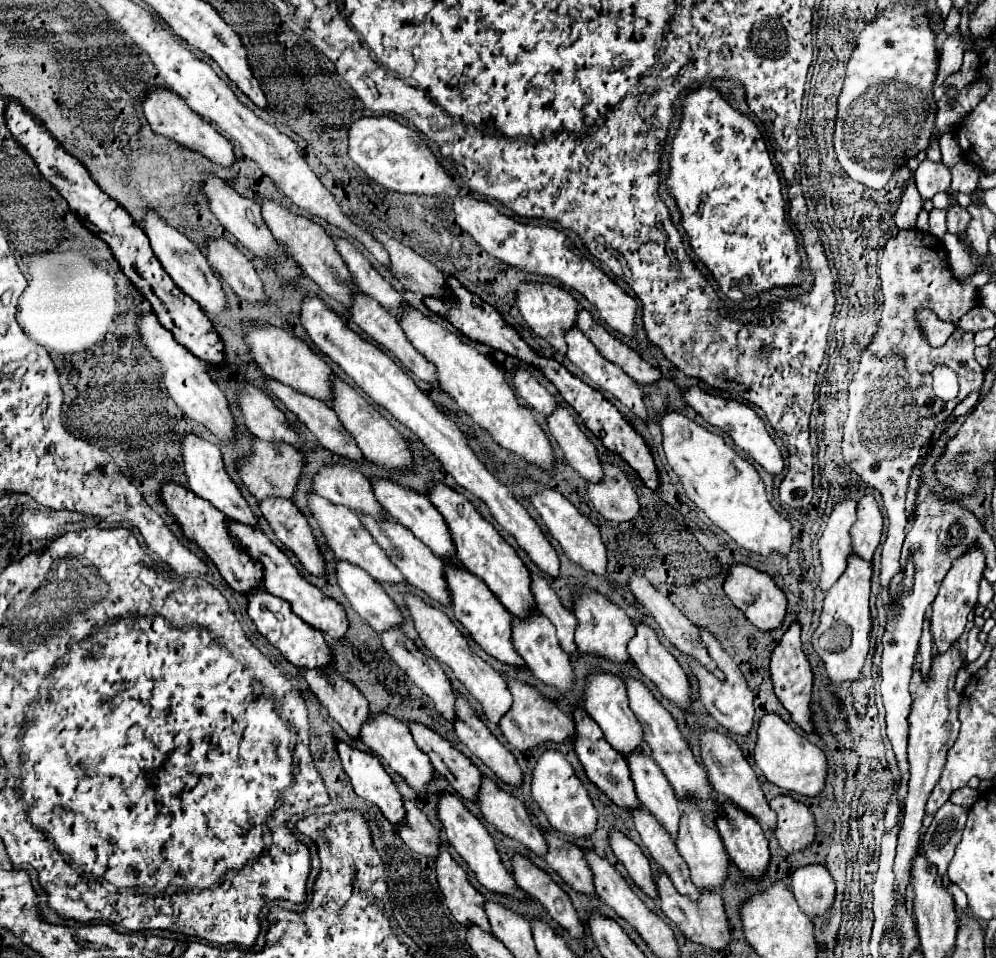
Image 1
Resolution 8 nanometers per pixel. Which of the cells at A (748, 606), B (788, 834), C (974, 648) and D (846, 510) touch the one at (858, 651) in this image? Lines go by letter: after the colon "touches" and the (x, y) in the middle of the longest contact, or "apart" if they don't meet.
A: apart
B: apart
C: apart
D: touches (840, 574)

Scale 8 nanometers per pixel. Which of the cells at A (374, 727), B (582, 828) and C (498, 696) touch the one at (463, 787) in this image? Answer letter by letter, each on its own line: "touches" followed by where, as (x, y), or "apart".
A: touches (420, 748)
B: apart
C: apart

